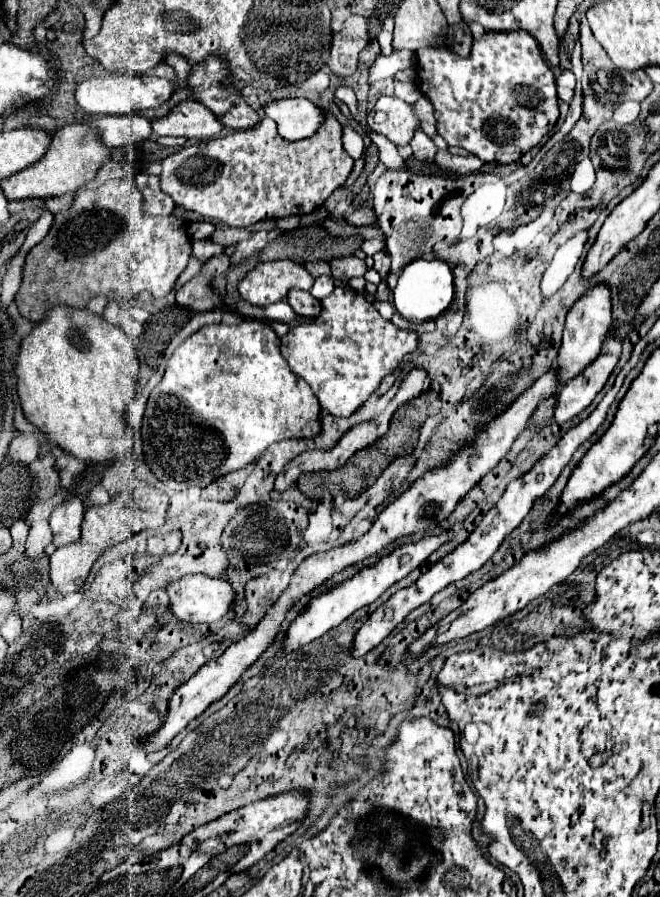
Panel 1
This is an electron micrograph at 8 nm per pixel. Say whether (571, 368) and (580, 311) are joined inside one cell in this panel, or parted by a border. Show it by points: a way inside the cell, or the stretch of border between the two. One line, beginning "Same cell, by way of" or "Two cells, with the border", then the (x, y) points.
Same cell, by way of (576, 347), (576, 323)

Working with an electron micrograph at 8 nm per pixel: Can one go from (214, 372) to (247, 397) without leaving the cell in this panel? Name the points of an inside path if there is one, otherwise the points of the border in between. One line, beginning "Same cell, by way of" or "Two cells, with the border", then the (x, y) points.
Same cell, by way of (233, 382)

